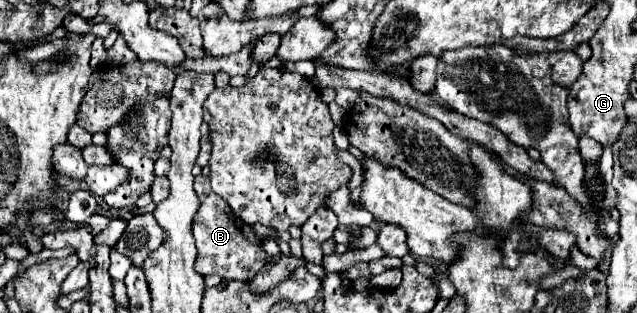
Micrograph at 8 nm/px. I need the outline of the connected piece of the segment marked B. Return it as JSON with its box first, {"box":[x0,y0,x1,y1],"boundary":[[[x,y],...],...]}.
{"box":[194,174,268,282],"boundary":[[[200,174],[194,180],[194,190],[200,198],[200,208],[194,216],[194,238],[196,238],[196,248],[198,248],[198,256],[196,256],[196,270],[206,276],[206,274],[216,274],[222,280],[242,280],[242,282],[250,282],[254,278],[254,274],[262,268],[262,264],[268,260],[268,256],[264,254],[264,250],[260,248],[262,238],[254,234],[252,226],[244,222],[240,224],[238,218],[234,216],[234,212],[230,212],[230,206],[212,192],[210,188],[210,178]]]}

